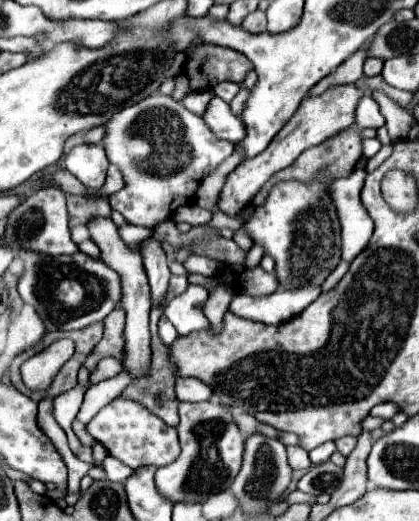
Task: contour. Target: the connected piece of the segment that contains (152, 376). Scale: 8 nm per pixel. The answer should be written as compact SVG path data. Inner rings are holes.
M168 290L164 302L162 302L160 306L152 306L152 310L150 310L152 370L150 370L148 376L134 380L134 384L130 384L130 386L122 392L122 396L126 396L126 398L130 398L130 400L136 400L136 402L144 404L152 414L156 414L156 416L162 418L168 426L174 428L174 426L178 426L178 398L176 398L176 394L174 394L174 382L176 382L176 378L174 378L172 366L170 366L170 362L168 362L168 346L162 344L162 340L160 340L160 336L158 336L158 318L162 316L162 312L164 312L164 308L166 308L166 302L168 302L170 298L172 298L172 292Z

